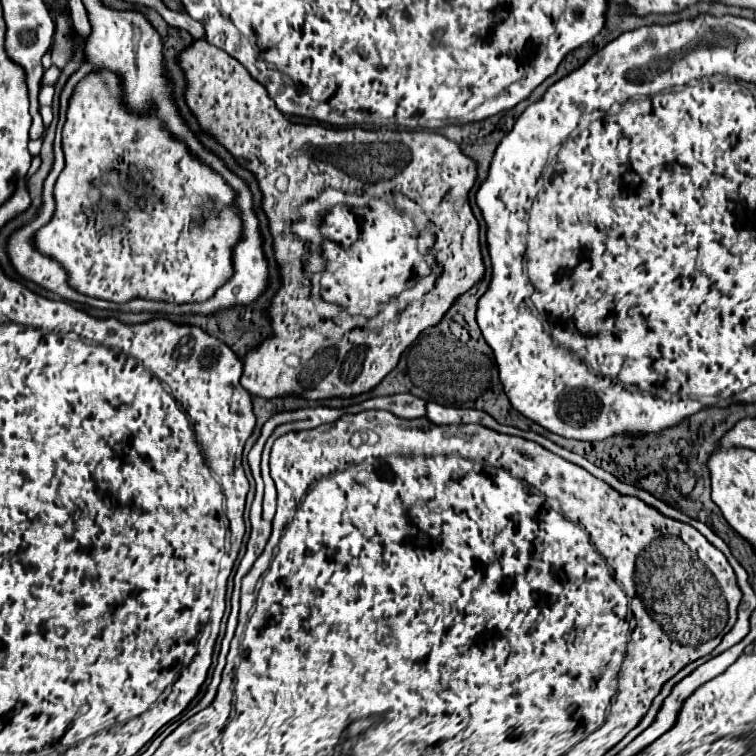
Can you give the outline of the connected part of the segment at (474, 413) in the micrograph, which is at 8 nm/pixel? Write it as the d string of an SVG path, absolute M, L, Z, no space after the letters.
M427 403L427 417L437 423L437 425L449 425L449 423L481 423L493 431L503 431L503 433L511 433L511 435L519 435L519 437L529 437L537 443L543 441L541 435L535 435L531 431L519 431L515 427L499 427L499 423L483 413L483 411L477 411L477 409L459 409L459 407L443 407L439 403Z

